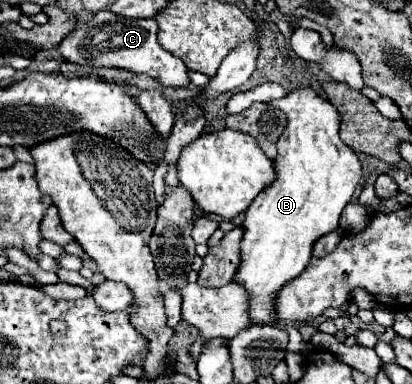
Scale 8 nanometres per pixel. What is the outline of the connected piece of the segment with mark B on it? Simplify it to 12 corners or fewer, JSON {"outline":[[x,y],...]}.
{"outline":[[311,87],[287,115],[275,181],[245,211],[235,281],[251,319],[335,231],[361,183],[341,115]]}

